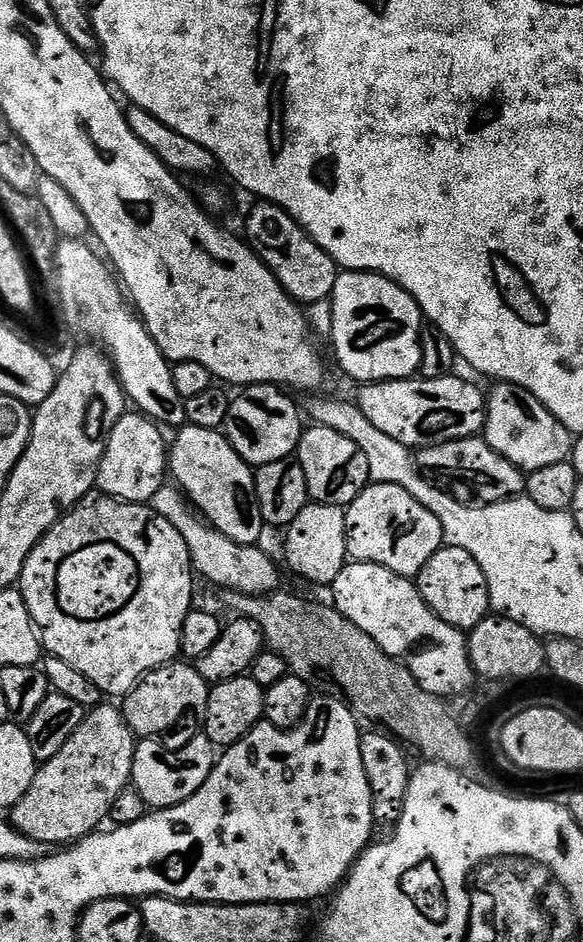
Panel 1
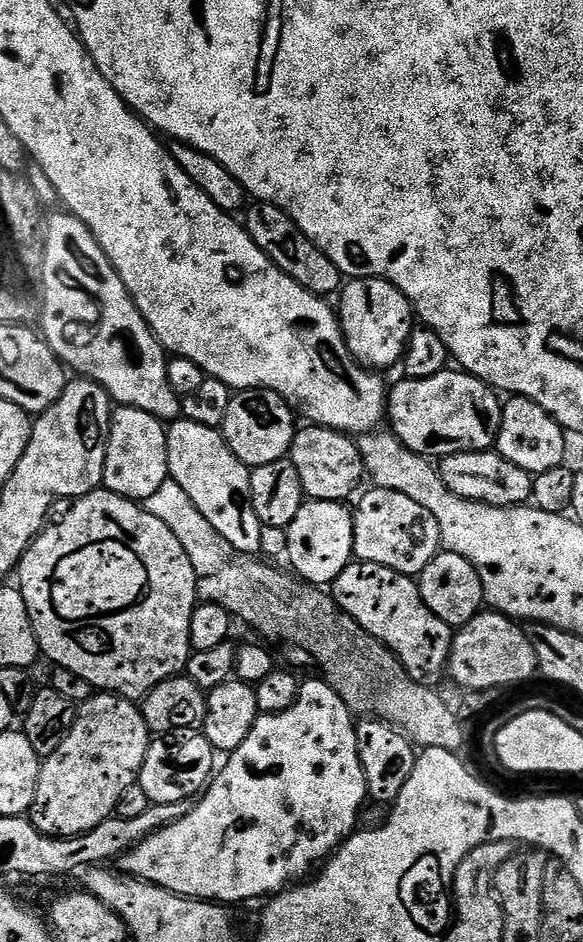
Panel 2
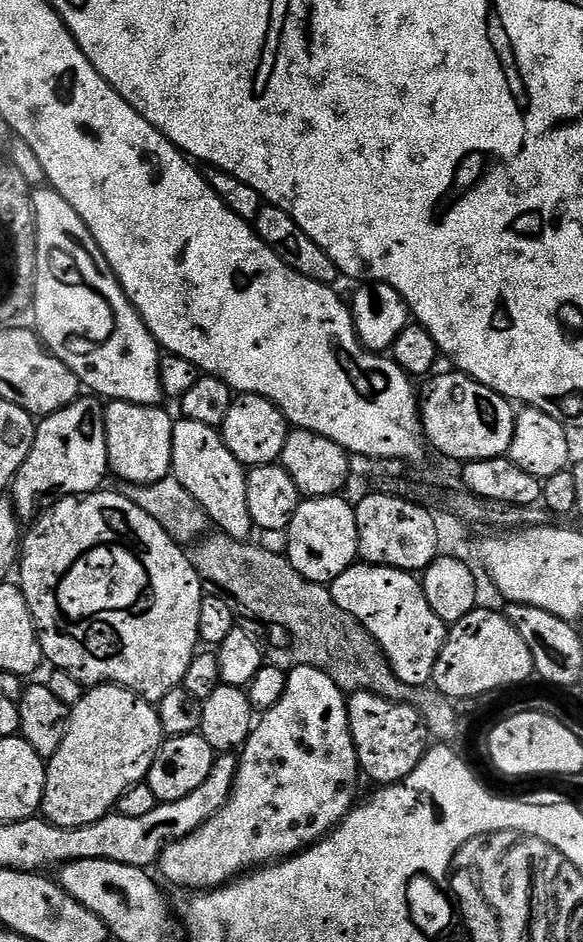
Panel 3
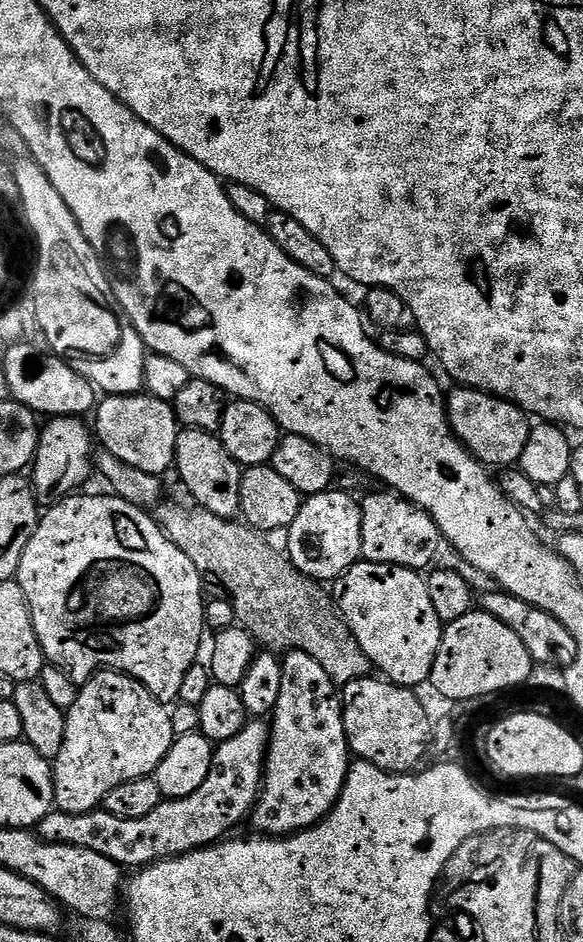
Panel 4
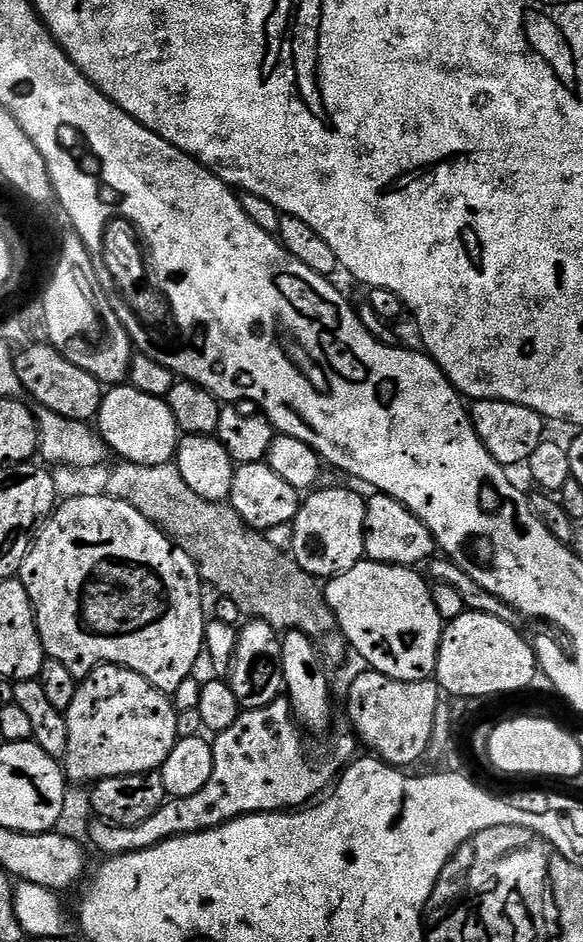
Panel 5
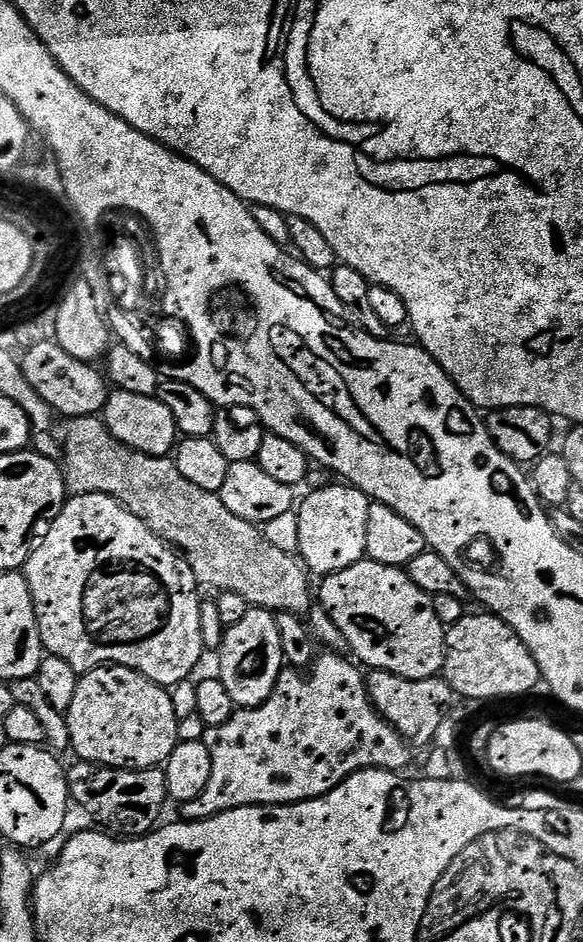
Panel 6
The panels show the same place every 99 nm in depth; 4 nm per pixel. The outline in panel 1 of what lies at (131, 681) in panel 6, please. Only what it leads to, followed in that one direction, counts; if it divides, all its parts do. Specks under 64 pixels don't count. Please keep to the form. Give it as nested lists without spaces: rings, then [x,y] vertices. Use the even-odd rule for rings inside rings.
[[[107,703],[91,709],[78,730],[70,734],[66,746],[37,767],[30,790],[10,810],[13,826],[26,838],[49,846],[67,846],[81,840],[108,820],[114,798],[129,787],[138,740],[124,721],[123,711]]]

